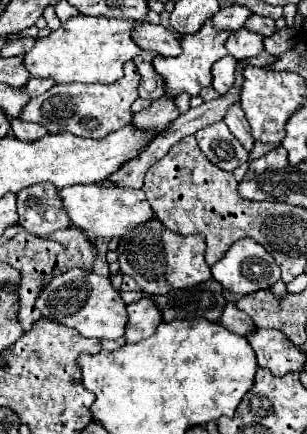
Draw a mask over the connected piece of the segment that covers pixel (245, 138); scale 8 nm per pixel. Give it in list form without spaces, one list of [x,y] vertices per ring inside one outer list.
[[[233,104],[233,108],[229,108],[229,112],[225,112],[225,120],[223,120],[229,130],[233,132],[233,136],[237,136],[237,140],[241,140],[241,144],[251,150],[253,146],[253,138],[251,138],[251,132],[249,132],[249,124],[243,116],[243,110],[241,110],[241,104]]]

